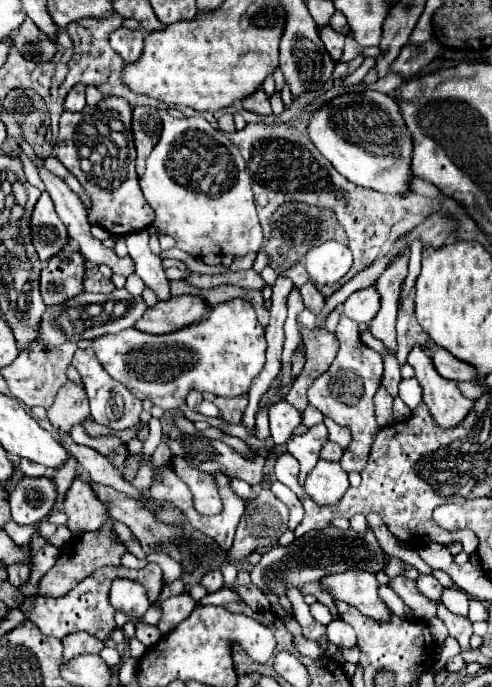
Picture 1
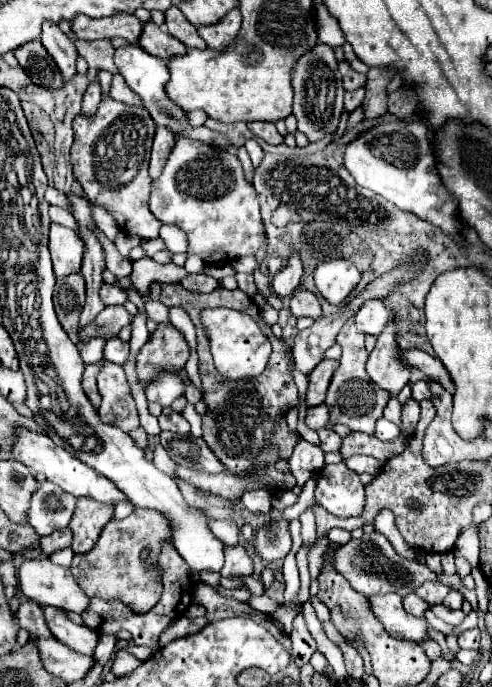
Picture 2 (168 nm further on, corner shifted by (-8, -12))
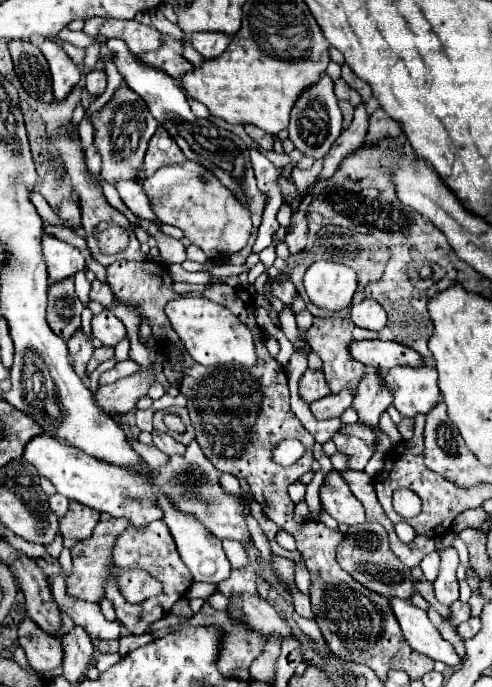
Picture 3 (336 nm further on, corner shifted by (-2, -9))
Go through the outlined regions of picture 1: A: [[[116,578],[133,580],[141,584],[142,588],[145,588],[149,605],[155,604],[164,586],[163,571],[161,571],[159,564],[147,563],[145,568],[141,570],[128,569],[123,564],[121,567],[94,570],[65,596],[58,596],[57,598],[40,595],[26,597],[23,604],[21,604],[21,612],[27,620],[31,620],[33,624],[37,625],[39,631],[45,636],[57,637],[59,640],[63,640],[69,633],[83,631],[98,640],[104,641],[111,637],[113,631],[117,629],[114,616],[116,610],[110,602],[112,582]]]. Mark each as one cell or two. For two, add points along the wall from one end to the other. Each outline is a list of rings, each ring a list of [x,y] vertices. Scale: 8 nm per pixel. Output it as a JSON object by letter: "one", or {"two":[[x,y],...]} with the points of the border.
{"A":"one"}

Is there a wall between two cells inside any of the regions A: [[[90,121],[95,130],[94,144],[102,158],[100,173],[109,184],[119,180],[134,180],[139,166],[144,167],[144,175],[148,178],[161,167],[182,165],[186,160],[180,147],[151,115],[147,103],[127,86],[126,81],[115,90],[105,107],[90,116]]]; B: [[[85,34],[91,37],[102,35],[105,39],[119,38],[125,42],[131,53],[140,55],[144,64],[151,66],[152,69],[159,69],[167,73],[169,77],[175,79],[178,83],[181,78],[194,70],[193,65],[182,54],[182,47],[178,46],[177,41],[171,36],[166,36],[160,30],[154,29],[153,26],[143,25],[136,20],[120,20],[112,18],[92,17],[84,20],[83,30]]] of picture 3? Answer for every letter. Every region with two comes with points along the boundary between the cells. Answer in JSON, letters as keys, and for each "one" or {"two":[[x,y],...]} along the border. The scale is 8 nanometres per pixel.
{"A":{"two":[[159,127],[148,140],[142,165]]},"B":{"two":[[165,35],[157,49],[139,54]]}}

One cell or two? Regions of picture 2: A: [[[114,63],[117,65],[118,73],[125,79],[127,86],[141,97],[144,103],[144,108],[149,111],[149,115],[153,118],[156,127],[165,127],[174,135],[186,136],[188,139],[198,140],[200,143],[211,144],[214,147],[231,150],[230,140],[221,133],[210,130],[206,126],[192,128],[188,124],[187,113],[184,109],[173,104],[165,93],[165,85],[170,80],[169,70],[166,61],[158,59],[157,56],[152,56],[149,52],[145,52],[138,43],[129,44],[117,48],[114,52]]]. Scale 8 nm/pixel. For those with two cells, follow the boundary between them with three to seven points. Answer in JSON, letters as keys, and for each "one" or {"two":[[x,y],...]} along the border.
{"A":"one"}

